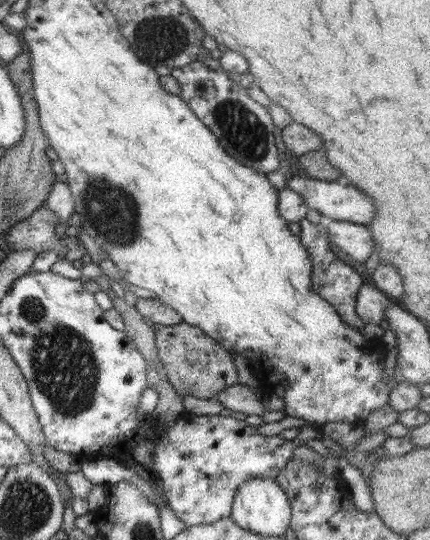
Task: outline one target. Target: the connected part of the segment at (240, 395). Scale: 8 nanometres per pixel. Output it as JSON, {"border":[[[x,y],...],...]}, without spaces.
{"border":[[[236,383],[221,390],[216,400],[220,401],[226,408],[236,412],[244,412],[247,415],[263,415],[265,413],[264,398],[259,398],[250,386]]]}

